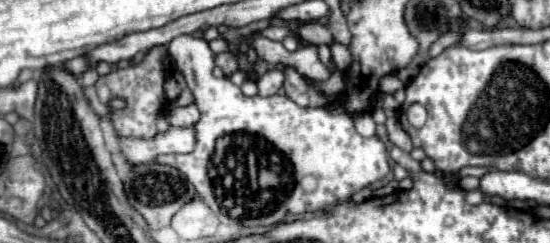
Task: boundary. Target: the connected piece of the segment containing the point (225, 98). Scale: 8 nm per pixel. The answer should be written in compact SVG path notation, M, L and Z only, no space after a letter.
M179 36L175 40L169 42L169 54L175 62L175 68L183 74L189 90L193 92L195 96L195 106L199 108L201 112L201 118L197 120L197 124L193 126L195 128L195 136L197 136L197 142L195 142L195 148L191 154L161 154L155 162L159 164L167 164L167 166L173 166L177 170L181 170L189 182L195 186L195 190L199 192L199 196L209 204L209 208L217 214L217 218L221 220L221 224L241 224L241 226L275 226L279 224L287 214L305 214L305 212L317 212L317 210L323 210L323 208L331 208L339 202L347 202L355 192L359 192L361 188L369 186L369 184L375 184L379 180L383 180L387 174L389 174L389 158L387 158L387 146L385 142L379 138L379 136L371 136L371 138L365 138L361 134L357 134L355 126L353 126L353 120L349 114L333 114L329 112L327 108L303 108L303 106L297 106L293 100L289 100L285 94L275 94L275 96L253 96L253 98L247 98L239 86L235 86L233 82L229 82L227 78L215 78L211 74L211 62L213 62L213 52L209 48L209 42L203 40L203 38L195 38L195 36Z

